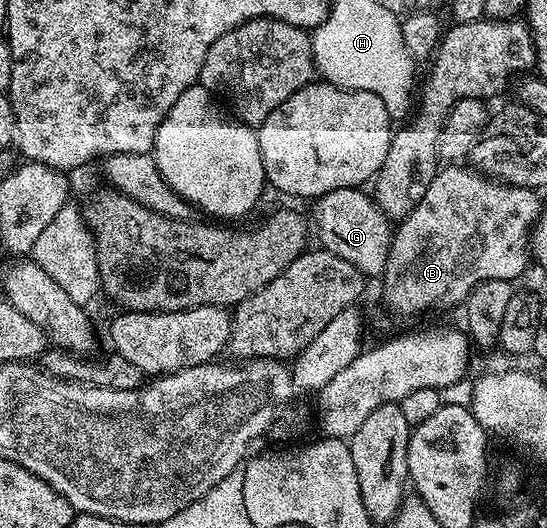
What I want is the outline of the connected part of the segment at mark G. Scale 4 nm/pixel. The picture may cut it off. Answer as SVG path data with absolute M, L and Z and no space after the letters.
M357 187L333 189L333 193L325 193L314 200L315 223L313 219L313 235L319 238L318 246L324 251L341 257L341 261L349 261L365 277L382 276L389 261L389 249L393 236L392 220L375 204L366 190Z

